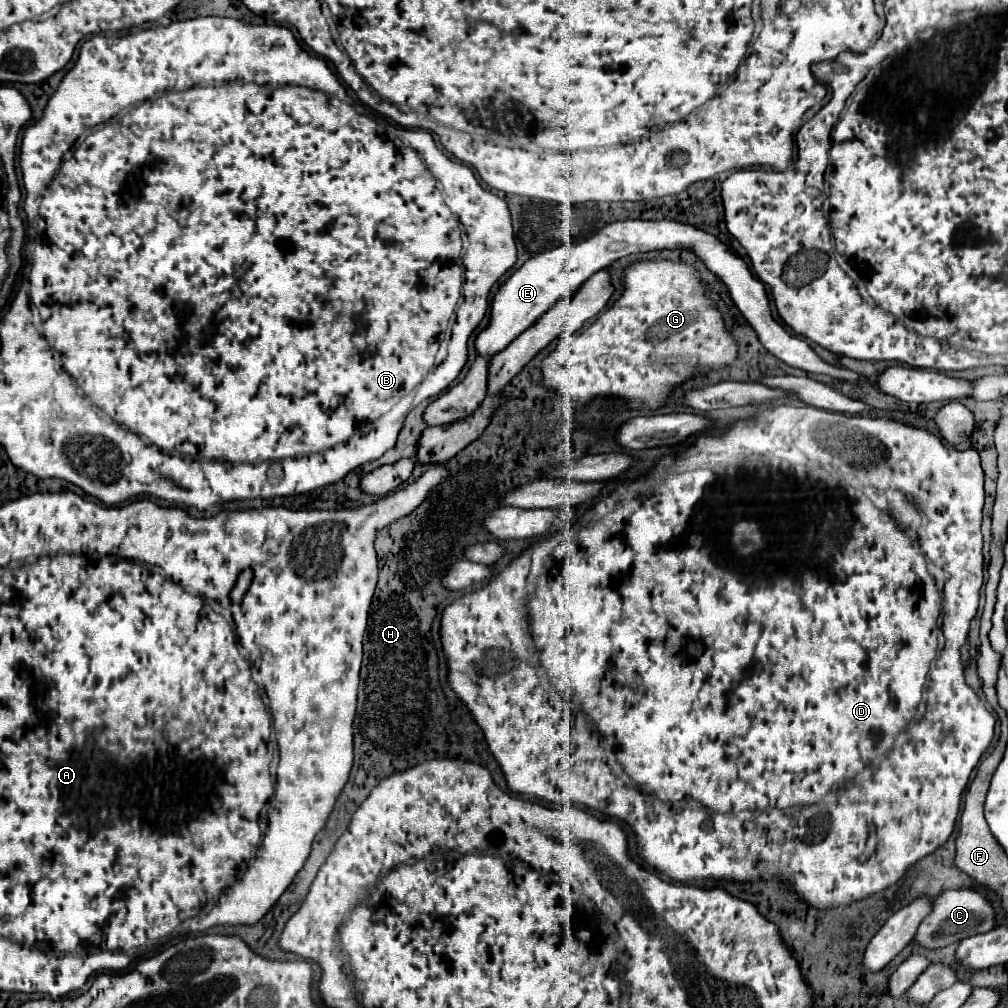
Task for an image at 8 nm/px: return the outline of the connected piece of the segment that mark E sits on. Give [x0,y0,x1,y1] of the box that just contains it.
[475,220,859,382]

